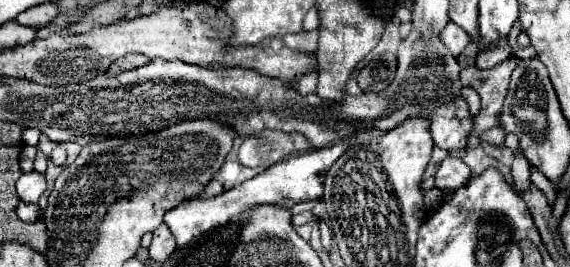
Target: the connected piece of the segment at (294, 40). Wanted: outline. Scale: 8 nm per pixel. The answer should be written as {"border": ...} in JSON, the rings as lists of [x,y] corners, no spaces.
{"border":[[[307,31],[303,35],[285,35],[283,37],[285,45],[291,49],[305,49],[305,51],[315,51],[317,49],[317,31]]]}

